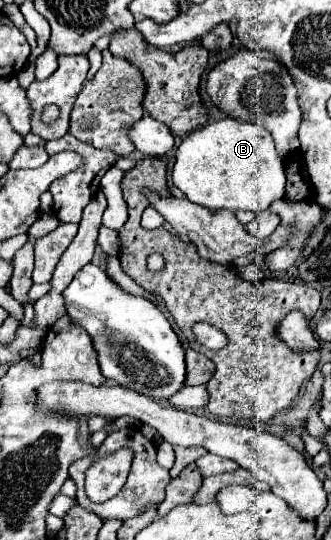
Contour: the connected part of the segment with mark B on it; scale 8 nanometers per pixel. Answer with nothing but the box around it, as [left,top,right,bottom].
[173,117,285,213]

